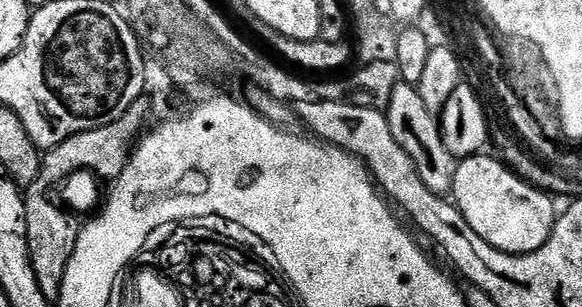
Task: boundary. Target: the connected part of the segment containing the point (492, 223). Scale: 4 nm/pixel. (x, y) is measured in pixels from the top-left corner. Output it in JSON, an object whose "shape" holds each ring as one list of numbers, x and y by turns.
{"shape":[[484,156,465,157,457,164,451,191,456,206,462,211,462,215,466,215,466,223,470,223,470,227,474,227,474,231,478,231,478,235,482,235,486,243,507,253,538,251,538,247,542,247,546,239,550,239,552,226,556,224,557,202,549,194,529,185,518,174,513,173,504,161]]}

